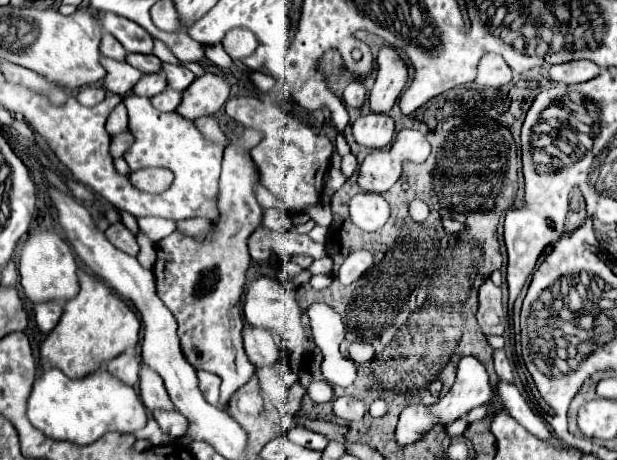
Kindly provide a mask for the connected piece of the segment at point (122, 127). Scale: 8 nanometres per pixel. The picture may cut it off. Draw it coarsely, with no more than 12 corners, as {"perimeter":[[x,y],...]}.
{"perimeter":[[120,103],[108,117],[106,131],[114,137],[126,131],[128,115]]}

